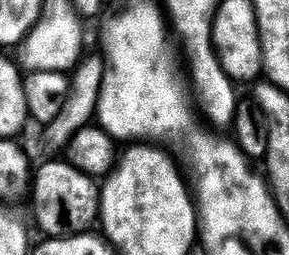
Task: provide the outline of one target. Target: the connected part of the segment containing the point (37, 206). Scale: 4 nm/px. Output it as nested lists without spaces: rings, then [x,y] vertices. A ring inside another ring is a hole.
[[[46,159],[42,166],[37,166],[32,177],[32,198],[34,197],[34,215],[38,219],[38,225],[46,232],[45,236],[50,239],[60,237],[76,237],[86,235],[95,228],[100,217],[100,185],[95,178],[88,176],[84,171],[80,171],[69,160]]]

